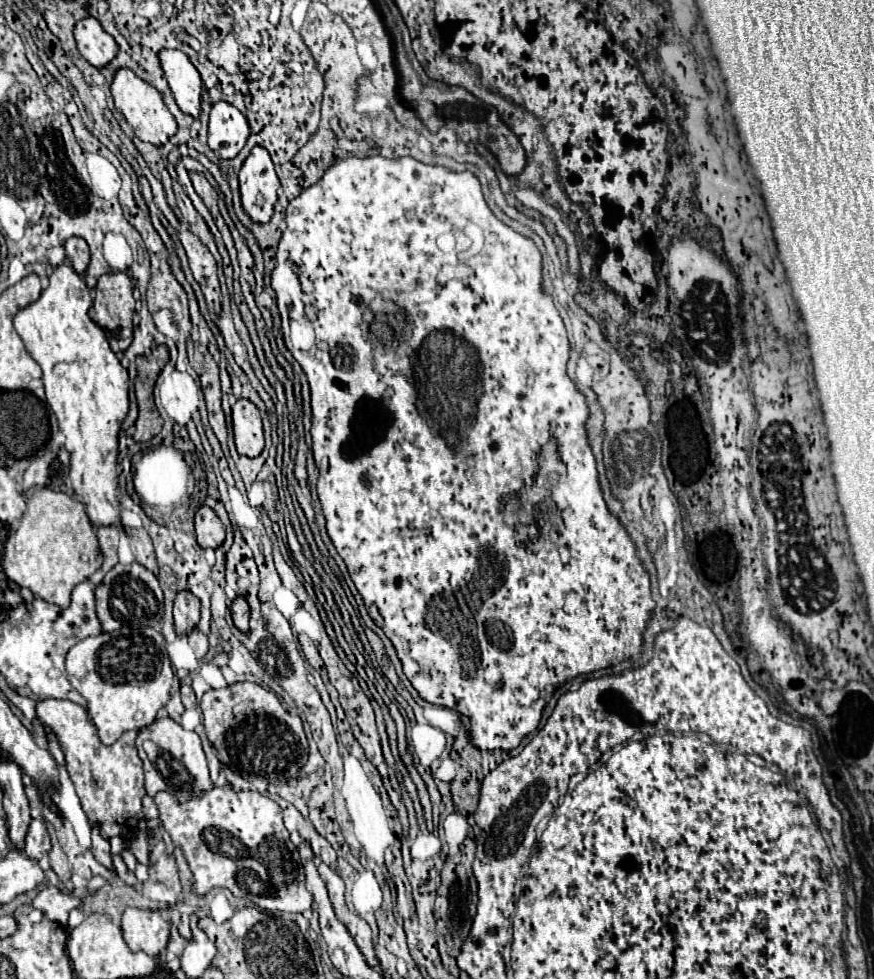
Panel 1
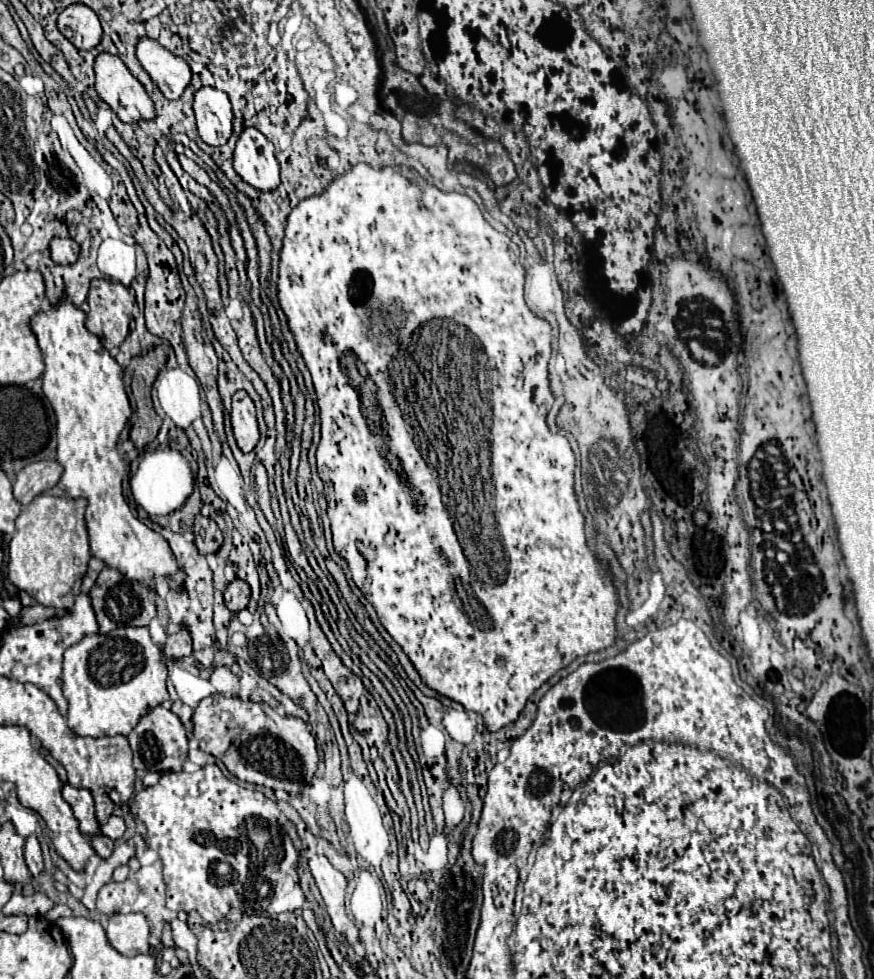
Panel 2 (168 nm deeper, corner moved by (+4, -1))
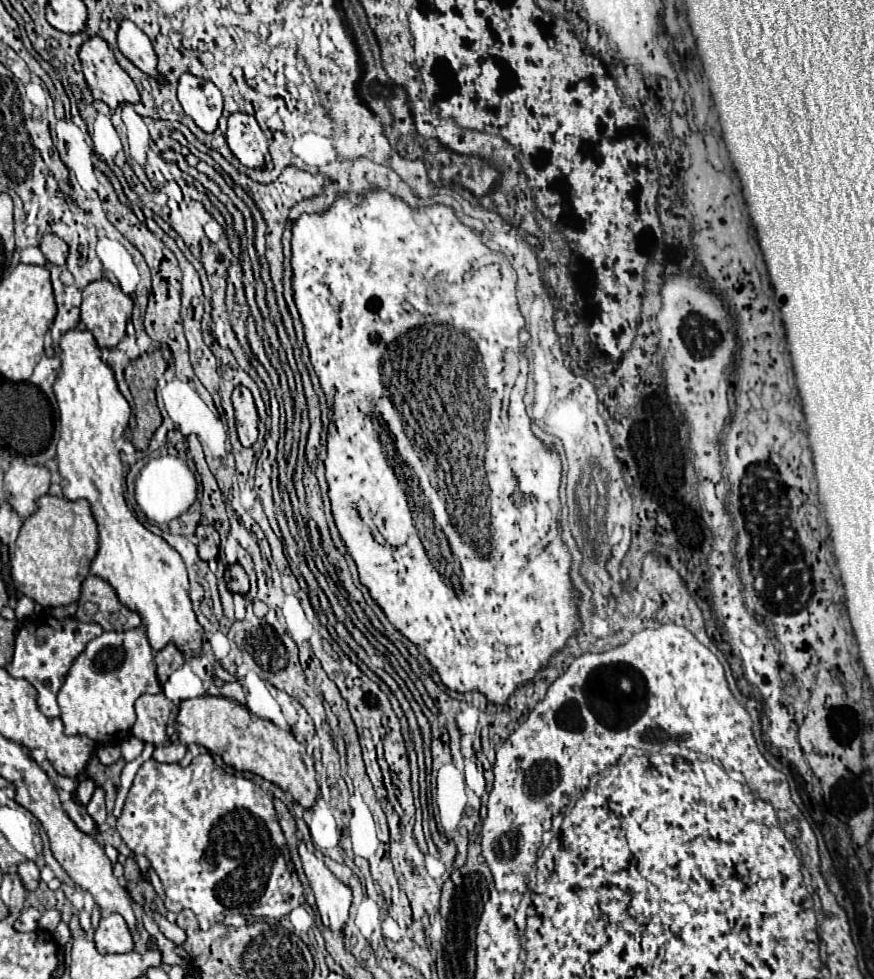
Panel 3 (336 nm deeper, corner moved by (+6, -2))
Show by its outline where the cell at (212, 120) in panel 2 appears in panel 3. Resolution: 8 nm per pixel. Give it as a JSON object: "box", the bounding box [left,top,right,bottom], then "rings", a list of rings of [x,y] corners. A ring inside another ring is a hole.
{"box":[177,73,223,133],"rings":[[[185,73],[179,79],[177,97],[185,115],[189,115],[199,129],[205,133],[215,133],[223,113],[223,95],[211,81]]]}

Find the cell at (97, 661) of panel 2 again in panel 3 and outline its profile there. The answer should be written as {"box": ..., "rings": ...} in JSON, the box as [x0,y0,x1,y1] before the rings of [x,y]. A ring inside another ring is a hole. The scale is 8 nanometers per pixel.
{"box":[57,629,161,745],"rings":[[[131,629],[131,631],[109,631],[101,633],[99,637],[91,639],[83,653],[73,661],[65,683],[59,689],[57,701],[61,707],[61,721],[65,725],[67,735],[87,735],[93,741],[101,745],[121,745],[135,723],[135,711],[133,705],[137,697],[145,693],[159,693],[161,685],[157,679],[155,671],[155,661],[153,661],[153,649],[147,641],[147,635],[141,629]]]}

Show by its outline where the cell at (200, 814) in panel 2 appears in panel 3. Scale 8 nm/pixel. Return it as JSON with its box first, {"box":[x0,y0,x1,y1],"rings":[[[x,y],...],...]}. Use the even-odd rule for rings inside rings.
{"box":[117,755,303,931],"rings":[[[199,755],[191,761],[189,767],[179,767],[179,765],[165,765],[165,763],[157,763],[157,761],[147,761],[139,767],[135,781],[129,789],[129,795],[125,799],[125,807],[121,811],[121,817],[117,819],[117,831],[123,837],[123,841],[131,847],[131,851],[135,853],[143,853],[147,855],[147,859],[151,861],[155,873],[161,879],[161,885],[165,889],[165,907],[167,911],[175,911],[179,913],[181,909],[191,909],[197,915],[197,921],[201,925],[203,931],[207,931],[209,927],[213,927],[215,923],[223,921],[223,917],[239,913],[239,915],[253,915],[253,917],[269,917],[269,919],[279,919],[287,913],[291,913],[295,907],[299,907],[303,903],[303,885],[295,873],[295,867],[291,863],[289,857],[289,849],[283,837],[283,831],[279,827],[275,809],[273,809],[273,797],[269,793],[265,793],[257,783],[253,783],[251,779],[239,777],[239,775],[229,775],[225,773],[215,761],[213,757],[207,755]]]}

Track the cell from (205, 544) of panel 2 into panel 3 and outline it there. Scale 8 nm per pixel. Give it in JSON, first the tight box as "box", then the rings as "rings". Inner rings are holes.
{"box":[197,525,219,561],"rings":[[[197,525],[197,547],[203,561],[213,561],[219,553],[219,533],[213,525]]]}

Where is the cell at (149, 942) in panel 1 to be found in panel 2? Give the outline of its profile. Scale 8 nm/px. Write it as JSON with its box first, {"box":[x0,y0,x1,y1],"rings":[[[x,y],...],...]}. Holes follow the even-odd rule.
{"box":[105,914,149,956],"rings":[[[113,914],[105,928],[107,942],[123,956],[149,952],[149,922],[143,914]]]}

